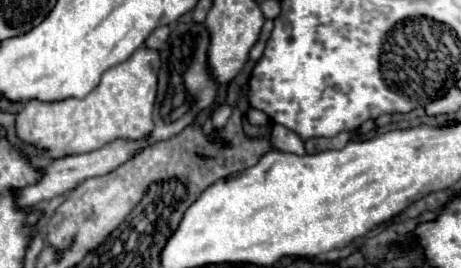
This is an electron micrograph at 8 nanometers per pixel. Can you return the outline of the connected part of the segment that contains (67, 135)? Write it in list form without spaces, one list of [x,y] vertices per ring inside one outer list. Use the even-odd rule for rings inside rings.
[[[140,46],[126,62],[116,64],[110,70],[106,70],[102,74],[102,80],[96,86],[96,90],[92,90],[92,94],[88,94],[86,98],[80,98],[80,100],[66,98],[60,102],[36,102],[36,100],[26,102],[24,110],[16,116],[18,136],[24,142],[42,148],[52,158],[60,158],[66,154],[92,152],[116,138],[130,138],[130,140],[142,138],[152,130],[152,108],[154,108],[154,100],[156,100],[158,70],[160,70],[160,54],[156,50],[148,50],[146,46]]]

